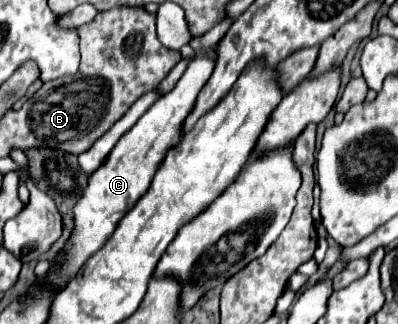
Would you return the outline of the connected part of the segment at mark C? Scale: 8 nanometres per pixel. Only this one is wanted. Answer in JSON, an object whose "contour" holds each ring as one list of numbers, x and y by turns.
{"contour":[[194,56,188,62,188,68,182,74,182,78,178,80,178,84,148,108,148,112,136,122,136,126,132,126,132,130,118,140,118,144,114,146,114,150,110,152,106,162,90,176,88,188,84,190,78,204,74,206,74,232,72,232,70,240,66,242,64,250,58,252,60,258,62,258,62,254,68,254,68,258,64,258,64,266,62,266,62,270,66,274,70,274,70,276,76,274,82,268,82,264,96,250,100,250,100,246,110,238,110,234,118,226,120,218,148,190,148,186,158,170,158,164,166,158,166,152,180,142,182,124,184,124,186,116,192,112,198,92,204,88,204,84,212,76,214,66,216,64,212,58]]}

